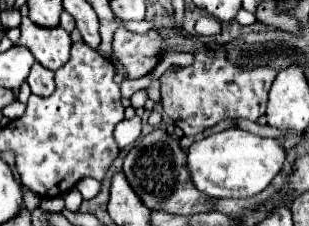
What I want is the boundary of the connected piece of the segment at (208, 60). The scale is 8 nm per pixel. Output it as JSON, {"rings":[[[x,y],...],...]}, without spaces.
{"rings":[[[209,42],[205,48],[193,50],[195,60],[189,66],[167,68],[161,80],[161,104],[165,114],[183,130],[185,136],[201,136],[207,128],[225,118],[243,118],[257,122],[267,110],[267,96],[277,70],[269,66],[245,70],[239,64],[227,60],[227,52],[221,44]]]}

